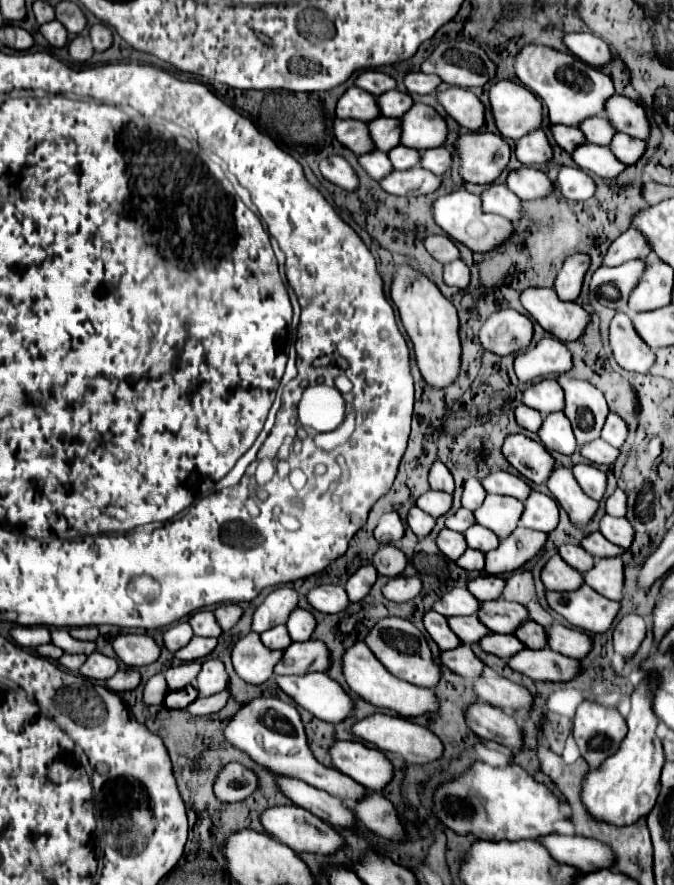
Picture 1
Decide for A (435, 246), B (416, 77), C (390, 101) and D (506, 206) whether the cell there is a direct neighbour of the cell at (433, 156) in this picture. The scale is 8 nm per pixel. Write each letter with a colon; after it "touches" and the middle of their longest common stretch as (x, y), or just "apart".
A: apart
B: apart
C: apart
D: apart

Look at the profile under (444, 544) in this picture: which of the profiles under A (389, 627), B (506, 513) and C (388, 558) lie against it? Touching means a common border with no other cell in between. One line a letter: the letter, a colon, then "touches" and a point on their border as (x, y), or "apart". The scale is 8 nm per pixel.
A: apart
B: apart
C: apart

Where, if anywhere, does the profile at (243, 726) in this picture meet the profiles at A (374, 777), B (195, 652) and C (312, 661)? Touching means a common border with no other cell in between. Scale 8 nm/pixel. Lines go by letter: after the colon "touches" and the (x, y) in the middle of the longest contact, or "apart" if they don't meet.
A: touches (350, 777)
B: apart
C: apart

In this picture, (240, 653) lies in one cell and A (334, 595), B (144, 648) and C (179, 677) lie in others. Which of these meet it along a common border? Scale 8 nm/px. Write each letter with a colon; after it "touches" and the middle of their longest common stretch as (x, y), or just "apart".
A: apart
B: apart
C: apart

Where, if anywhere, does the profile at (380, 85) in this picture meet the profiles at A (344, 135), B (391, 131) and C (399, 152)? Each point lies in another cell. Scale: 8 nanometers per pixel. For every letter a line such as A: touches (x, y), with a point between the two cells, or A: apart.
A: apart
B: apart
C: apart

